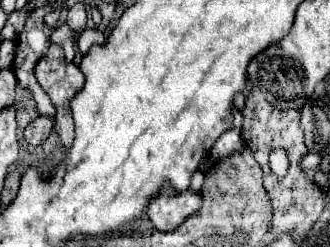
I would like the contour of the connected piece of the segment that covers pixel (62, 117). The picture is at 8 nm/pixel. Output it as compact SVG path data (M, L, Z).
M52 43L46 55L36 63L34 75L42 89L48 93L56 107L54 129L60 135L64 147L70 147L74 139L74 121L70 113L70 99L84 85L84 75L74 61L66 61L62 47Z

